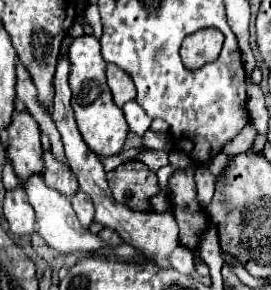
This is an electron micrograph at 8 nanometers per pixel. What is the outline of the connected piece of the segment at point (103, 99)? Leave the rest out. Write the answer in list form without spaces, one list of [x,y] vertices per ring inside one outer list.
[[[82,35],[72,41],[68,49],[70,59],[70,89],[72,89],[72,109],[78,123],[78,131],[84,139],[84,143],[100,157],[118,155],[122,151],[122,145],[128,135],[126,119],[122,115],[122,109],[114,105],[110,89],[106,85],[106,63],[100,55],[100,43],[94,35]]]

